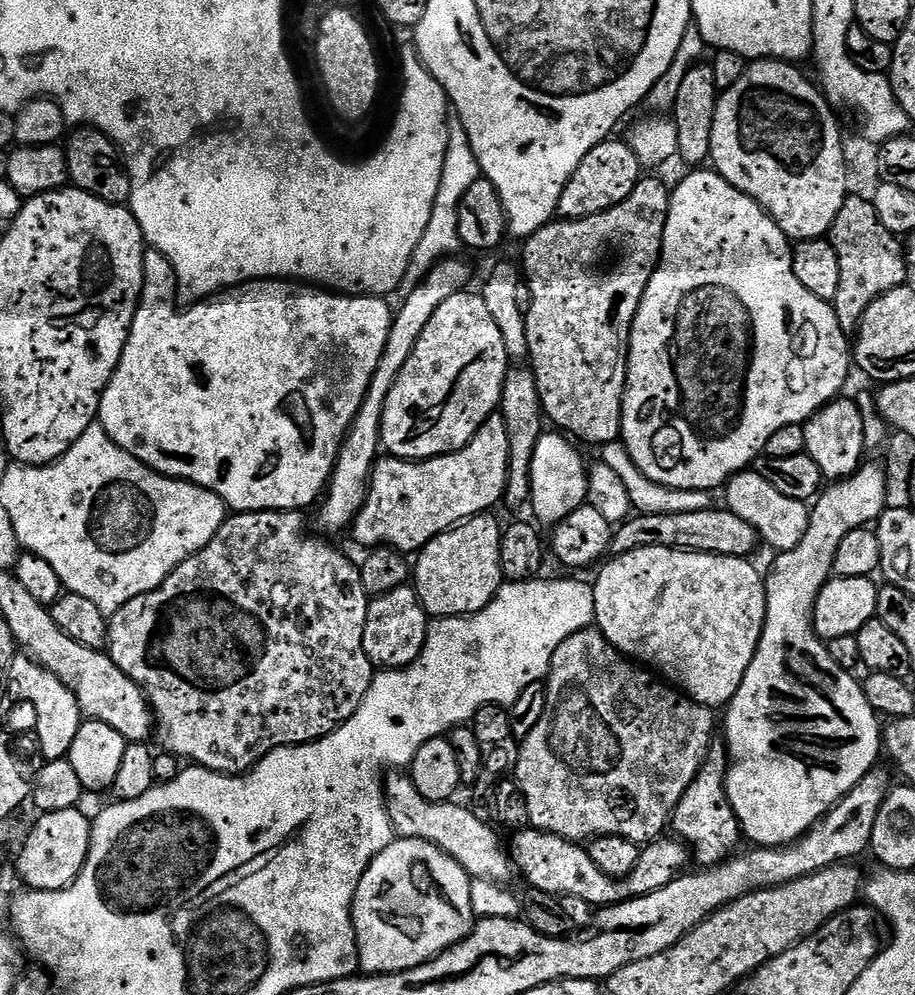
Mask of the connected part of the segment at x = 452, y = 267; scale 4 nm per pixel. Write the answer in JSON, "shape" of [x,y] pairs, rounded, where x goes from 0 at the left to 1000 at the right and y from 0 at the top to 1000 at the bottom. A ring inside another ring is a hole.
{"shape":[[[491,259],[475,265],[463,277],[462,283],[445,294],[440,299],[442,307],[434,309],[431,314],[426,340],[422,340],[422,352],[417,360],[413,360],[413,372],[409,372],[409,380],[404,380],[404,388],[400,392],[400,400],[387,420],[380,436],[376,440],[376,446],[367,458],[367,471],[363,474],[363,480],[358,483],[356,497],[353,499],[350,511],[350,527],[358,535],[372,535],[381,530],[388,524],[393,510],[402,495],[402,483],[407,480],[407,469],[412,464],[417,454],[415,445],[415,429],[417,428],[417,416],[422,408],[422,400],[435,380],[439,376],[439,368],[444,368],[444,360],[452,356],[452,348],[457,348],[457,340],[461,340],[461,332],[466,332],[466,324],[474,320],[479,308],[496,295],[508,292],[516,281],[516,269],[504,259]]]}

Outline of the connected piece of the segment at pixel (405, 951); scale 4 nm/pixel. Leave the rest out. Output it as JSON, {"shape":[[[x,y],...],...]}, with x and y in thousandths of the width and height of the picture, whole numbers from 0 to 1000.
{"shape":[[[457,842],[430,843],[417,858],[407,863],[407,869],[396,878],[385,904],[385,930],[393,956],[393,973],[409,981],[443,977],[470,967],[489,953],[508,945],[516,938],[518,928],[516,886],[510,874],[479,850]]]}

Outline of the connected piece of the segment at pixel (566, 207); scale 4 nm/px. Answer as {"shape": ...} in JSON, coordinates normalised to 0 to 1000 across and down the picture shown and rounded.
{"shape":[[[673,140],[659,141],[640,155],[640,159],[636,159],[636,163],[632,163],[632,171],[627,171],[623,183],[619,183],[619,191],[614,191],[614,199],[608,208],[611,220],[645,219],[689,199],[693,187],[702,179],[702,166],[697,163],[691,148],[681,140]]]}

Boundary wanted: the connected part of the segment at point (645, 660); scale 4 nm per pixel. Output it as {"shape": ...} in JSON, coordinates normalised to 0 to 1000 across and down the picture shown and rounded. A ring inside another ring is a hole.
{"shape":[[[728,549],[694,551],[679,559],[669,559],[655,572],[656,580],[647,587],[650,630],[681,659],[704,669],[717,667],[716,674],[760,708],[790,713],[802,697],[807,697],[807,689],[811,689],[811,681],[815,681],[815,673],[820,673],[820,665],[835,635],[836,580],[822,565],[811,559],[746,555]]]}

